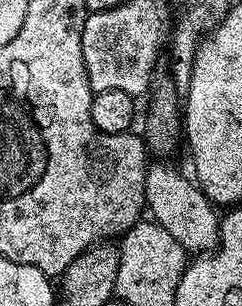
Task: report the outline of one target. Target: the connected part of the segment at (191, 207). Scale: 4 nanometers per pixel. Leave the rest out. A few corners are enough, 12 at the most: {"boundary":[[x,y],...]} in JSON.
{"boundary":[[147,167],[150,217],[188,255],[219,245],[216,207],[188,175]]}

